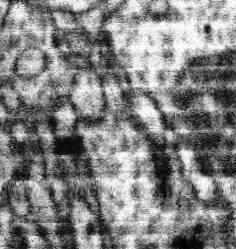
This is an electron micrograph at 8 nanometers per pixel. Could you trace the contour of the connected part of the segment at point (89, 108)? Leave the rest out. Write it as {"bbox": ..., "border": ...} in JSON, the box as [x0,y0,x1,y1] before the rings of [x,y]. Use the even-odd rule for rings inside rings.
{"bbox":[70,63,105,116],"border":[[[96,63],[92,67],[78,68],[78,77],[74,81],[74,89],[70,95],[70,101],[76,111],[84,113],[84,116],[96,115],[92,111],[100,111],[104,107],[105,98],[102,97],[102,79],[95,72]]]}

